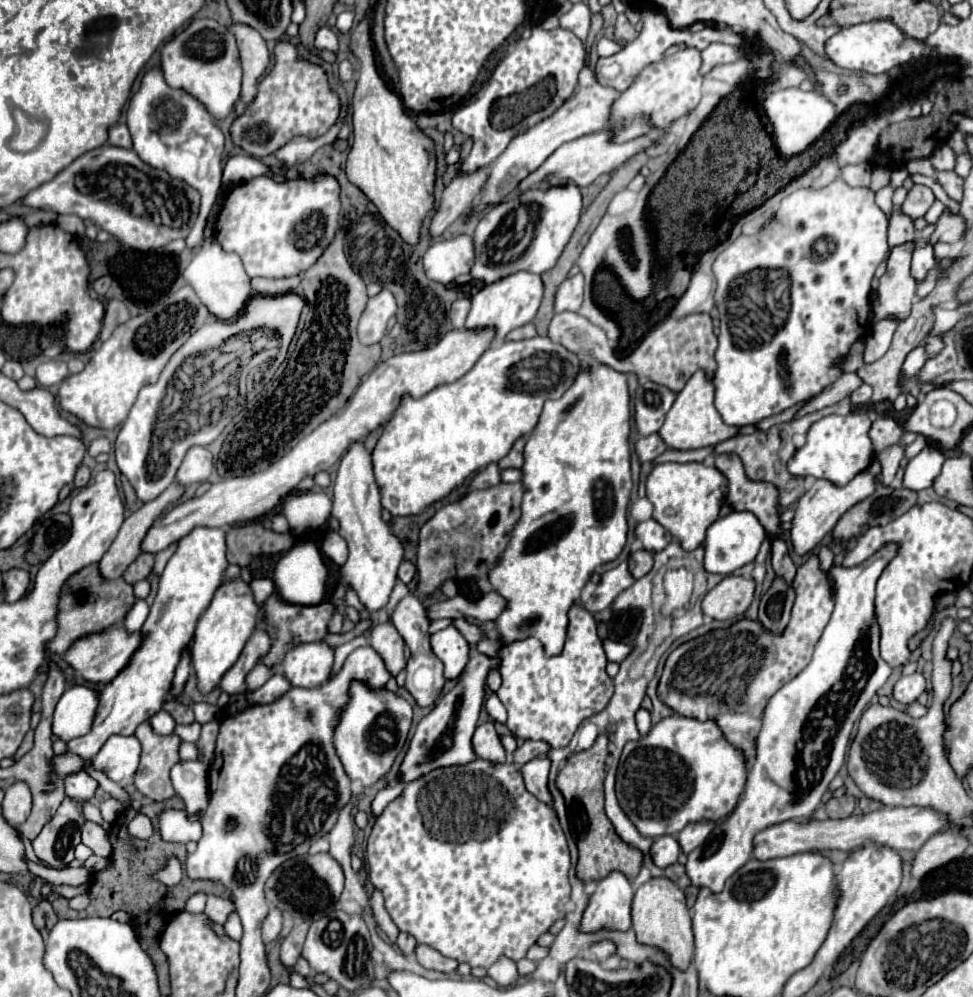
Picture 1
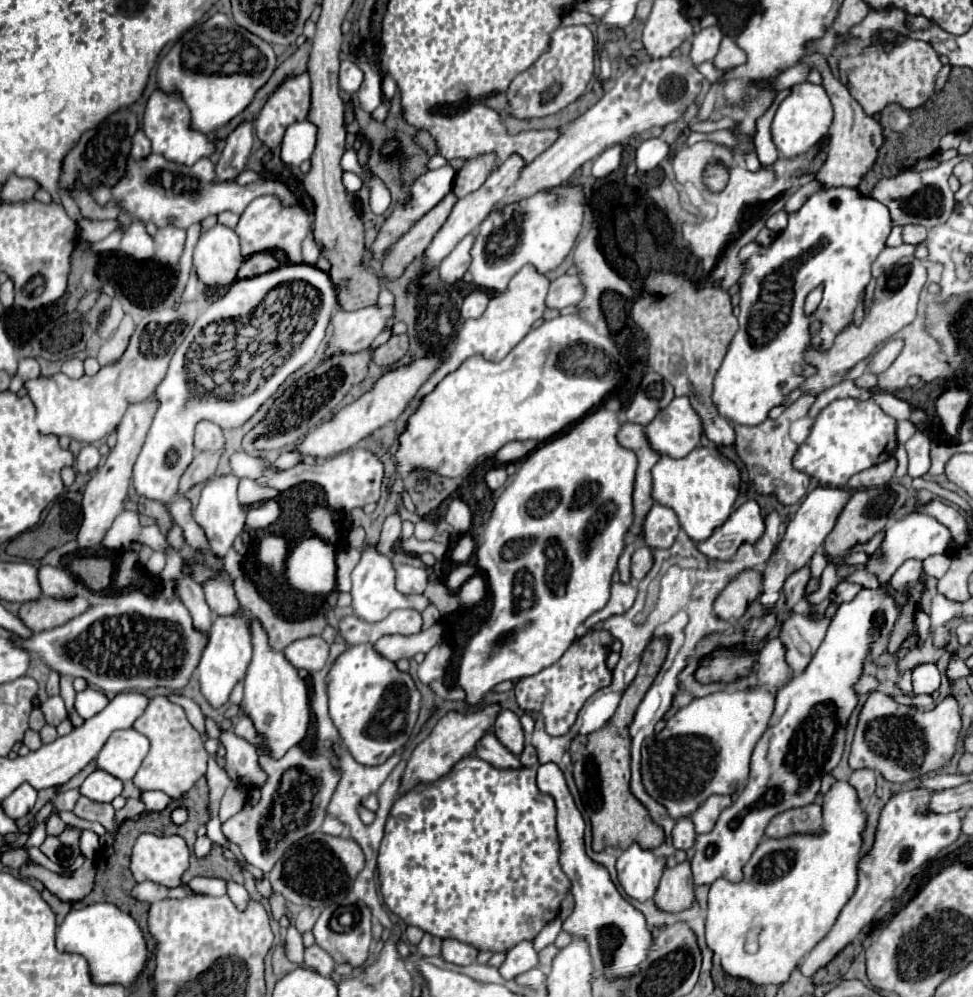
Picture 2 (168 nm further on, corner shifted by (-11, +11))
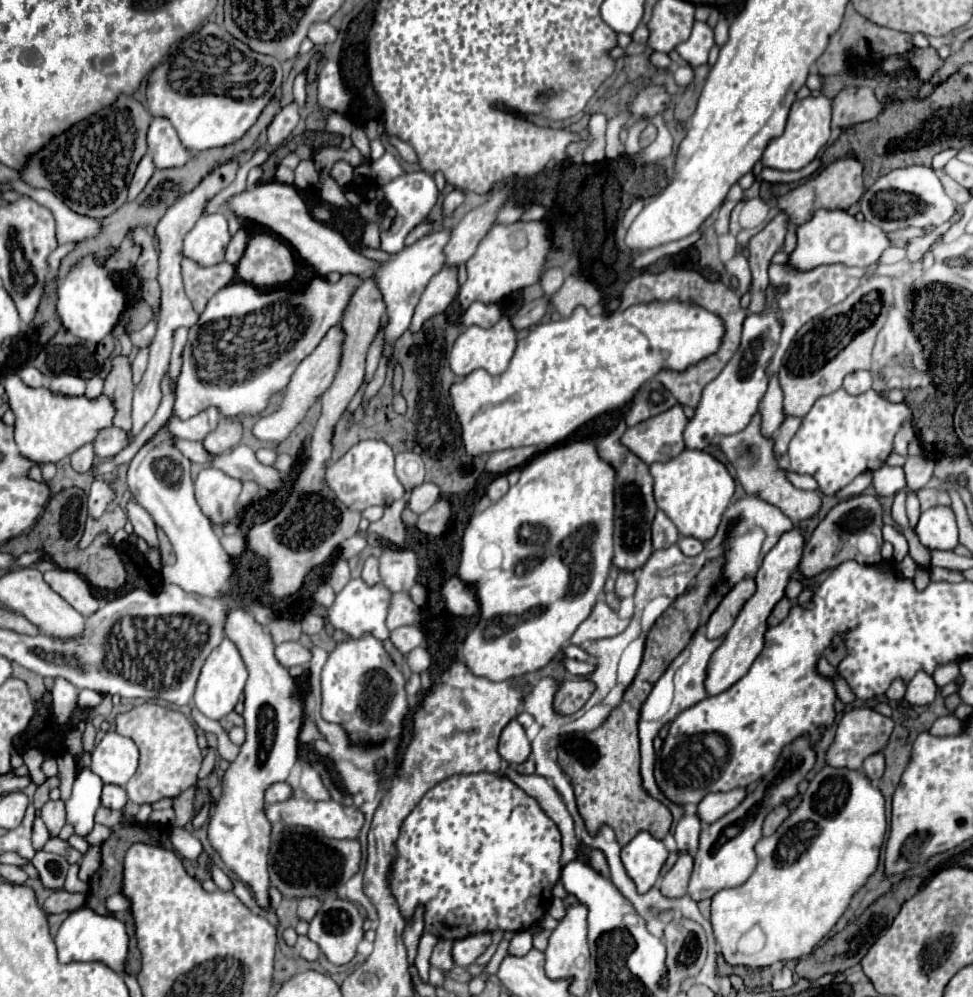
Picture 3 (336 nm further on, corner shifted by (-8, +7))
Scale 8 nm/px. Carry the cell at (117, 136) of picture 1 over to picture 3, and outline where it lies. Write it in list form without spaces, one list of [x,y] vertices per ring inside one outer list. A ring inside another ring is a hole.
[[[146,153],[146,155],[140,159],[138,167],[136,167],[136,173],[134,173],[132,183],[130,183],[130,187],[128,187],[128,193],[134,193],[134,197],[136,197],[136,195],[146,187],[146,183],[150,181],[150,177],[152,177],[154,171],[156,171],[156,167],[154,167],[150,155]]]

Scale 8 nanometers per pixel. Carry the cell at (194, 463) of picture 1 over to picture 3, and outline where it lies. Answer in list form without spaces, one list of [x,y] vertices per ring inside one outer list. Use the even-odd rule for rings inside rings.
[[[210,407],[202,413],[198,413],[196,417],[190,417],[186,421],[180,421],[176,417],[170,419],[170,431],[178,437],[178,439],[188,439],[188,441],[204,441],[206,435],[210,431],[214,431],[214,427],[218,427],[220,421],[220,413]]]

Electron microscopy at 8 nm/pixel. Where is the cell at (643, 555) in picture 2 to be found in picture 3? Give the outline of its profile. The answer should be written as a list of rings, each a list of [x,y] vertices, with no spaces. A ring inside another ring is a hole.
[[[620,571],[614,591],[616,591],[616,595],[620,599],[634,595],[634,591],[636,591],[636,575],[632,571]]]

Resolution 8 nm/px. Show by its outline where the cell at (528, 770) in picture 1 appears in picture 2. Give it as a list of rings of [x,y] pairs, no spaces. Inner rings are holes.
[[[555,763],[539,765],[537,785],[545,795],[551,795],[555,799],[557,831],[559,831],[559,845],[561,845],[559,859],[563,871],[571,879],[571,895],[575,899],[575,907],[571,915],[563,921],[563,929],[567,933],[587,937],[587,941],[591,943],[593,965],[599,975],[611,979],[635,975],[641,963],[649,957],[649,951],[653,947],[653,935],[645,923],[645,917],[619,893],[619,889],[611,881],[609,871],[603,865],[589,859],[589,855],[585,853],[585,843],[583,843],[585,823],[567,789],[563,771]]]

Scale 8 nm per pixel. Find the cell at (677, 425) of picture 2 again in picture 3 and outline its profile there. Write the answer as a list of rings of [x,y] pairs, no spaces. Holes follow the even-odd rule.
[[[674,405],[656,417],[628,427],[622,443],[648,465],[654,461],[670,461],[684,451],[684,427],[684,411],[680,405]]]

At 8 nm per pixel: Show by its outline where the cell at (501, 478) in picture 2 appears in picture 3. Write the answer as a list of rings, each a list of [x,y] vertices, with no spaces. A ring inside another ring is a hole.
[[[504,475],[496,477],[496,479],[486,487],[486,495],[488,495],[492,501],[498,501],[506,491],[508,491],[508,481],[506,481]]]

